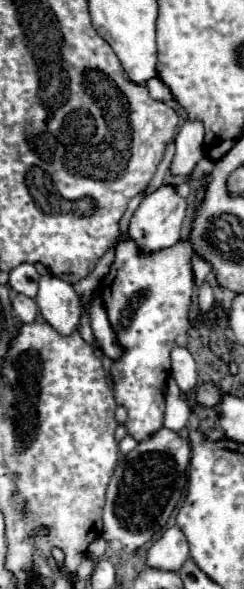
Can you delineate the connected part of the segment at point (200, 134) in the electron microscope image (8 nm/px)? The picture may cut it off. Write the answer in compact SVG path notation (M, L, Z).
M186 121L180 127L180 131L174 139L176 153L174 153L172 165L170 165L172 175L186 177L188 173L192 173L192 169L196 167L200 157L204 157L202 141L204 141L204 127L200 125L200 121Z

